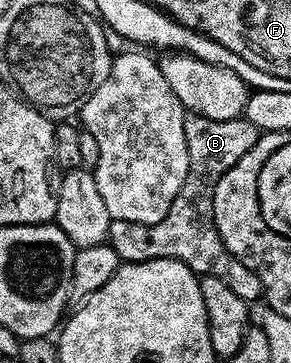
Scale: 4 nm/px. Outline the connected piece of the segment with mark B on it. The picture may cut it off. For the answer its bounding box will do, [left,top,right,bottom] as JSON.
[106,113,264,305]

